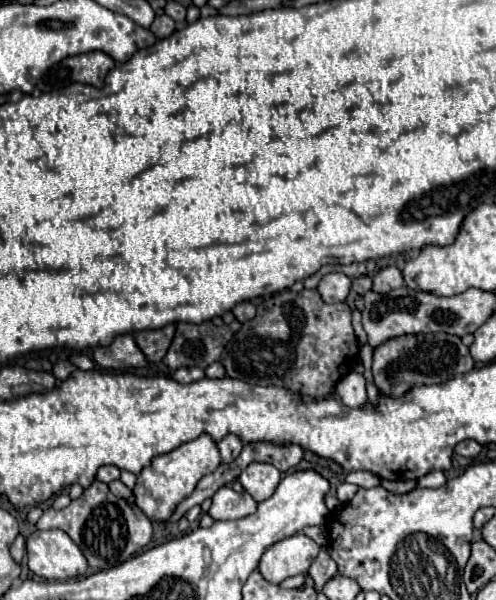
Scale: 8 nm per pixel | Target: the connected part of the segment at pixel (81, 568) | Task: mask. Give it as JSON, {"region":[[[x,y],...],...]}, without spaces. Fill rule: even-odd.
{"region":[[[34,531],[26,541],[26,549],[30,571],[42,579],[66,581],[88,571],[86,557],[64,531]]]}

